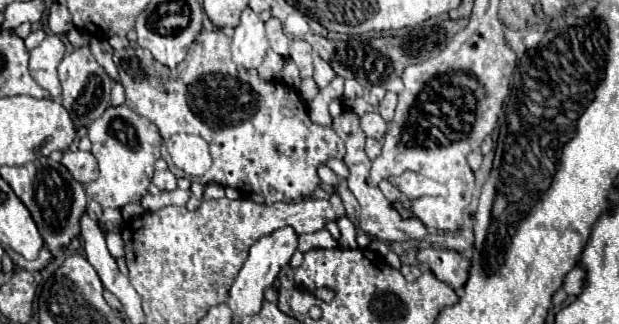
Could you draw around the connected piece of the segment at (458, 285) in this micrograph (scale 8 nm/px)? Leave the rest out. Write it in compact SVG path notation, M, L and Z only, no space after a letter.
M424 248L418 252L420 264L428 266L436 278L452 286L454 290L462 292L466 280L468 280L468 270L470 270L470 260L464 258L458 252L452 250L436 250L436 248Z

